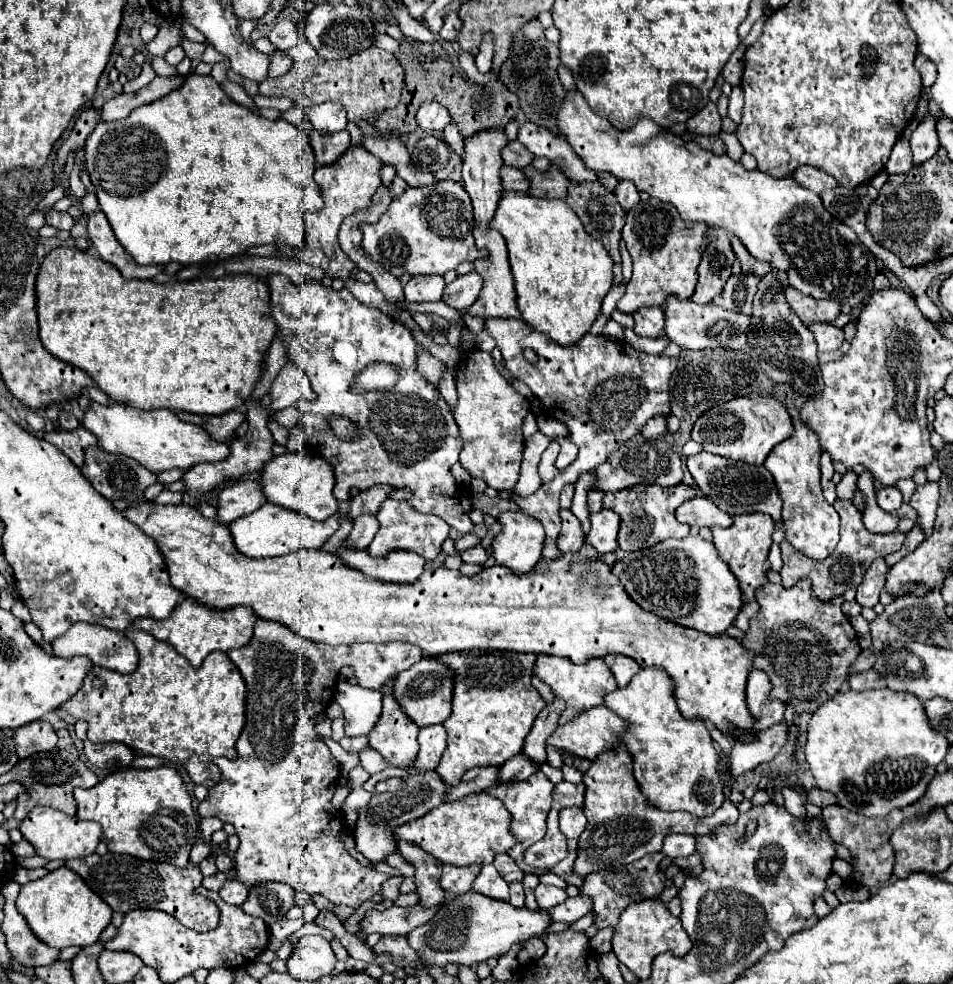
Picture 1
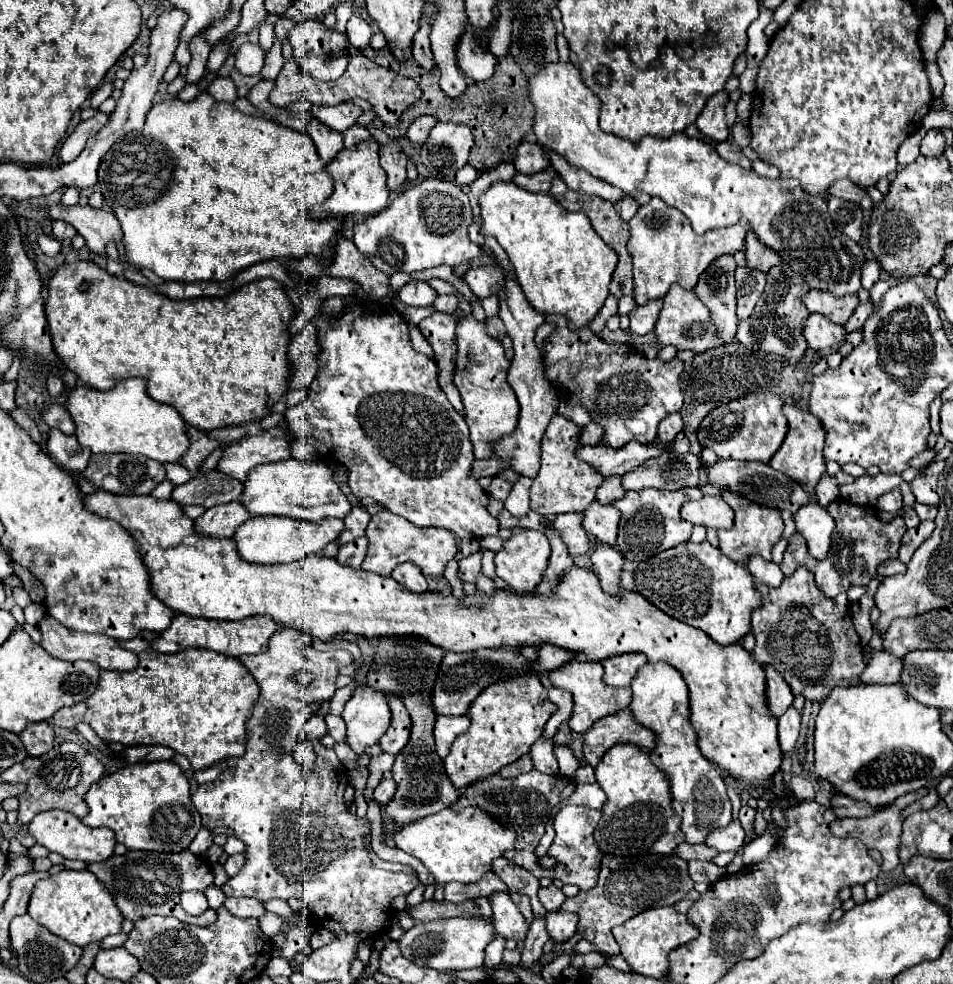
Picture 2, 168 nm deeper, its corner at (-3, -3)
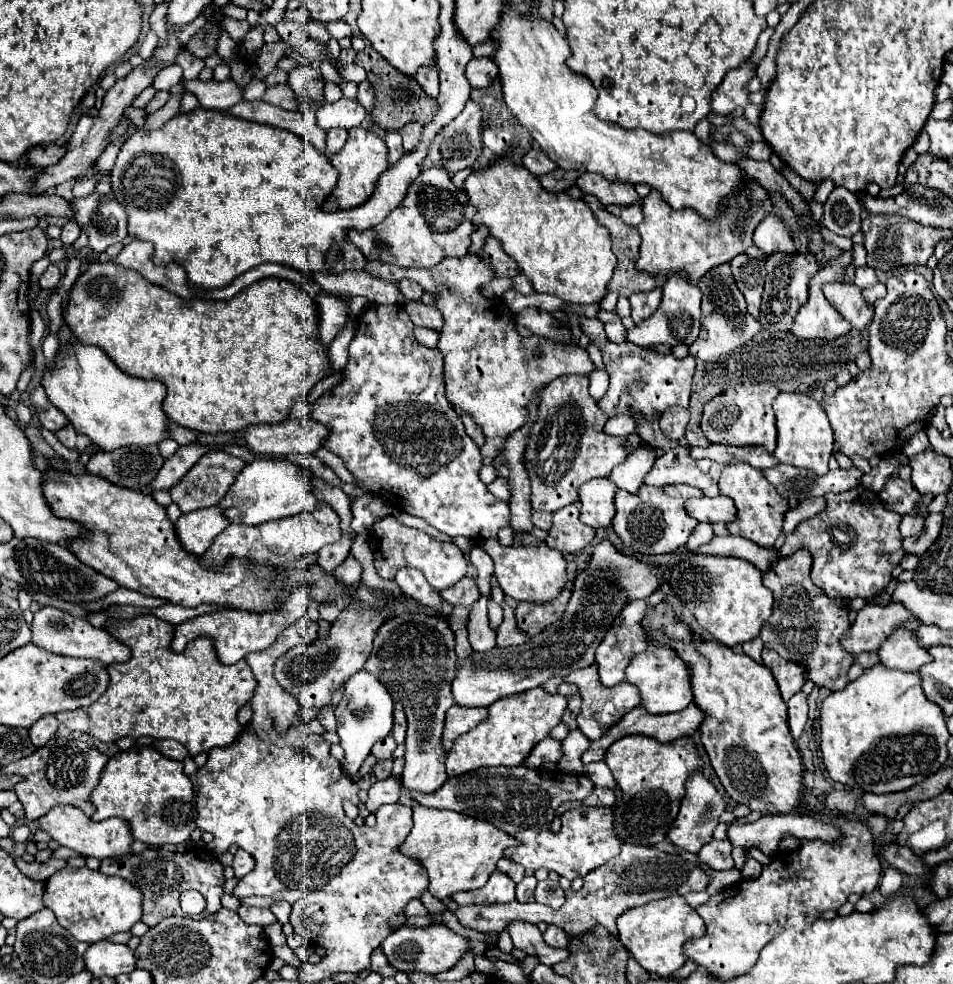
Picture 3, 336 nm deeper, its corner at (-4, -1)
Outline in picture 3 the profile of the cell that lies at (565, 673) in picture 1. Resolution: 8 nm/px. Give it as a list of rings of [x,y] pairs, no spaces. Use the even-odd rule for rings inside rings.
[[[590,665],[590,667],[586,667],[586,669],[574,671],[574,673],[570,673],[568,677],[564,677],[564,681],[574,683],[574,685],[578,685],[578,689],[580,689],[580,695],[582,695],[582,701],[584,701],[584,703],[582,703],[582,711],[580,711],[580,715],[578,715],[576,721],[578,721],[578,729],[580,729],[590,741],[600,739],[600,737],[608,731],[608,727],[616,725],[630,709],[634,709],[634,707],[640,705],[640,695],[638,695],[638,689],[636,689],[634,685],[622,681],[622,683],[618,683],[618,685],[614,685],[614,687],[604,687],[604,685],[600,683],[600,679],[598,679],[598,667],[596,667],[596,665]]]

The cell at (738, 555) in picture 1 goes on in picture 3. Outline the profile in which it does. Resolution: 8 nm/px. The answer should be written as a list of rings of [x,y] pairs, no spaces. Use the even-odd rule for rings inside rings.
[[[732,461],[730,465],[724,467],[722,475],[720,475],[720,493],[726,497],[732,497],[738,509],[736,521],[728,523],[728,531],[732,535],[738,537],[746,537],[762,547],[772,547],[776,537],[780,535],[782,523],[784,523],[784,513],[788,511],[788,499],[780,497],[780,493],[776,493],[774,485],[768,483],[768,479],[762,475],[760,469],[748,465],[746,461]]]

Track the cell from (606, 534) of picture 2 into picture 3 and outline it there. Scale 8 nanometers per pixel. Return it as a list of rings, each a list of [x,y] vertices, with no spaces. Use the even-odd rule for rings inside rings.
[[[608,477],[584,483],[580,487],[580,503],[582,503],[580,521],[594,529],[610,527],[612,517],[616,513],[614,493],[616,485]]]

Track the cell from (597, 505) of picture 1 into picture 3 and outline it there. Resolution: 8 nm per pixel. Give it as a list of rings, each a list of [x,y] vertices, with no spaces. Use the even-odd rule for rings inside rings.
[[[636,449],[636,453],[630,453],[626,457],[626,461],[612,471],[610,477],[620,489],[636,493],[640,489],[640,485],[644,483],[644,477],[648,475],[648,471],[656,463],[656,459],[658,457],[652,457],[652,453],[648,453],[648,449]]]

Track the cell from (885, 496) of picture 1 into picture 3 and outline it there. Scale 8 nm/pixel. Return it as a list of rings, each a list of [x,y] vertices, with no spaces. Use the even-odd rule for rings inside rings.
[[[888,477],[878,495],[888,511],[912,517],[928,517],[928,505],[934,499],[932,493],[916,493],[914,485],[900,477]]]

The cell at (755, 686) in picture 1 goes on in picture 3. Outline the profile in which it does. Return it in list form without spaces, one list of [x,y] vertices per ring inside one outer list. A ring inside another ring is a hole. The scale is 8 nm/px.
[[[772,649],[762,651],[762,663],[774,673],[774,679],[780,687],[784,701],[788,701],[794,693],[798,693],[806,683],[804,667],[794,665],[792,661],[784,661],[778,653],[772,653]]]

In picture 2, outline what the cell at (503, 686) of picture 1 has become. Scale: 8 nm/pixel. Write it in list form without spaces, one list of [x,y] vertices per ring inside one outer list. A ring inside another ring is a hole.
[[[523,673],[501,679],[499,683],[491,683],[491,687],[485,687],[477,695],[467,711],[467,717],[471,719],[469,731],[453,741],[449,755],[443,759],[447,777],[457,789],[461,789],[467,783],[489,777],[501,767],[523,757],[541,737],[543,727],[553,711],[555,705],[547,699],[547,689],[533,673]]]

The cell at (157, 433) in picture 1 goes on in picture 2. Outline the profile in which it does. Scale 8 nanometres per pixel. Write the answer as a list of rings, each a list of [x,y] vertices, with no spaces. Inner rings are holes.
[[[139,377],[123,379],[109,391],[77,387],[69,393],[67,411],[77,425],[77,441],[93,453],[143,455],[165,465],[179,463],[189,451],[189,437],[181,415],[173,407],[149,399],[145,381]]]

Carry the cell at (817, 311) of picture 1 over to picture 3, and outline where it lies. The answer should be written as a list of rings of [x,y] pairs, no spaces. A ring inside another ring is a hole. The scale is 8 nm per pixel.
[[[830,283],[824,285],[824,295],[840,311],[840,315],[850,321],[852,327],[864,329],[872,321],[874,307],[864,301],[862,291],[854,283]]]

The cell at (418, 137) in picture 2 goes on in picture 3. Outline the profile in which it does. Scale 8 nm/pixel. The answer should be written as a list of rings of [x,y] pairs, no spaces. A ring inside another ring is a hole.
[[[408,123],[408,125],[404,125],[402,127],[402,139],[404,139],[404,151],[408,153],[408,151],[412,151],[416,145],[418,145],[418,141],[420,141],[420,135],[422,135],[422,123]]]

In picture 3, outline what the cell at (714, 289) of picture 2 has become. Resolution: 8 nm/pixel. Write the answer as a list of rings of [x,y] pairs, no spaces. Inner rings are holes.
[[[718,265],[710,269],[700,281],[698,287],[702,291],[702,327],[698,339],[690,345],[690,353],[702,361],[716,361],[718,357],[734,351],[736,347],[748,343],[756,333],[762,331],[762,323],[754,319],[748,309],[742,293],[738,291],[734,277],[730,273],[730,265]]]

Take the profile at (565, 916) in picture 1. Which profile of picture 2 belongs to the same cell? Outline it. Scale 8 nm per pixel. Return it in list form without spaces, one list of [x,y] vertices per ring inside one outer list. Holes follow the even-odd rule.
[[[567,911],[547,913],[545,919],[547,919],[547,931],[555,943],[571,939],[573,933],[577,931],[577,923],[579,923],[579,915],[567,913]]]

